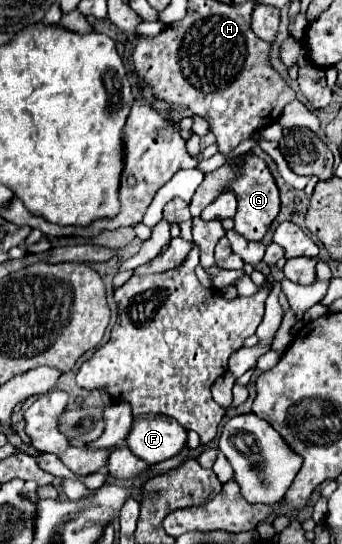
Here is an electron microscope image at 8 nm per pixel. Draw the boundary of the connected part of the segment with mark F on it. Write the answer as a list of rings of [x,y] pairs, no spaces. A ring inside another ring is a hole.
[[[169,417],[135,419],[127,437],[127,447],[149,465],[175,457],[185,445],[187,431]]]

